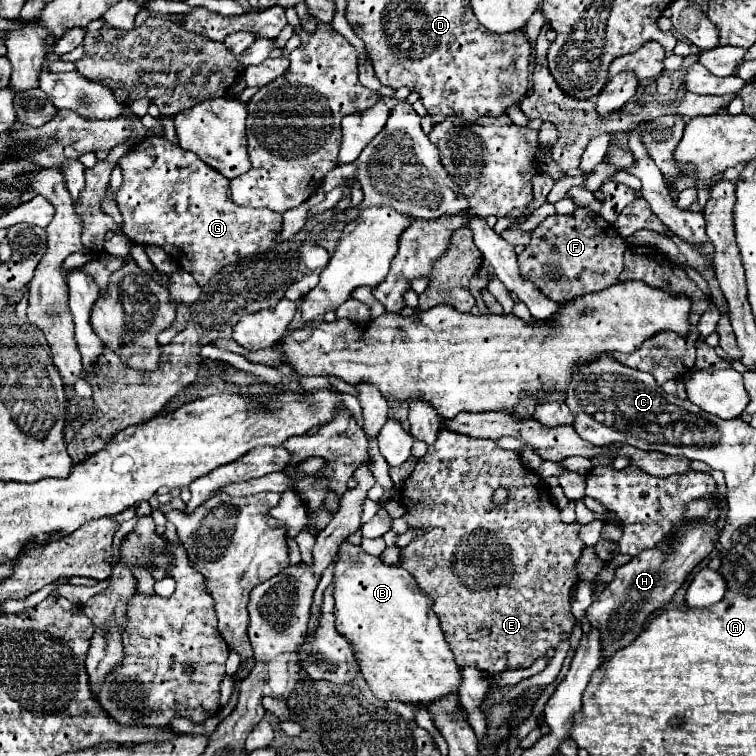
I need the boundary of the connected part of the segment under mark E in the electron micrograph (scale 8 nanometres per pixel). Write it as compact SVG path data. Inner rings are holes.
M441 430L437 442L429 446L413 474L405 480L401 500L407 508L409 526L425 528L425 536L415 538L401 550L399 566L411 572L421 590L433 598L433 610L461 668L475 666L487 674L529 668L549 648L559 646L559 642L571 636L571 596L577 584L575 560L585 546L577 536L581 524L561 520L561 510L553 502L549 486L539 474L523 466L517 452L503 450L493 440ZM499 486L509 490L509 500L505 506L495 508L491 498ZM481 628L487 628L489 634L471 638Z

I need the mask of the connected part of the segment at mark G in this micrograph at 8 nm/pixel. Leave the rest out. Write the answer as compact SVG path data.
M151 138L151 142L143 142L143 146L137 146L131 154L123 156L119 160L119 168L123 172L123 184L121 188L117 190L117 206L123 214L123 232L127 234L127 238L135 244L155 244L155 246L161 246L167 254L171 254L185 270L189 270L195 280L199 282L199 286L205 286L213 276L217 276L225 266L231 266L231 264L239 264L243 262L245 258L249 256L255 256L255 254L263 254L263 250L269 250L273 246L273 238L275 238L275 232L281 230L281 222L283 222L283 216L281 214L275 214L267 208L261 208L261 210L255 210L255 208L239 208L231 202L231 194L229 194L229 180L219 174L217 170L213 170L211 166L207 166L203 160L199 160L195 154L183 150L181 146L177 144L171 144L167 142L165 138Z

